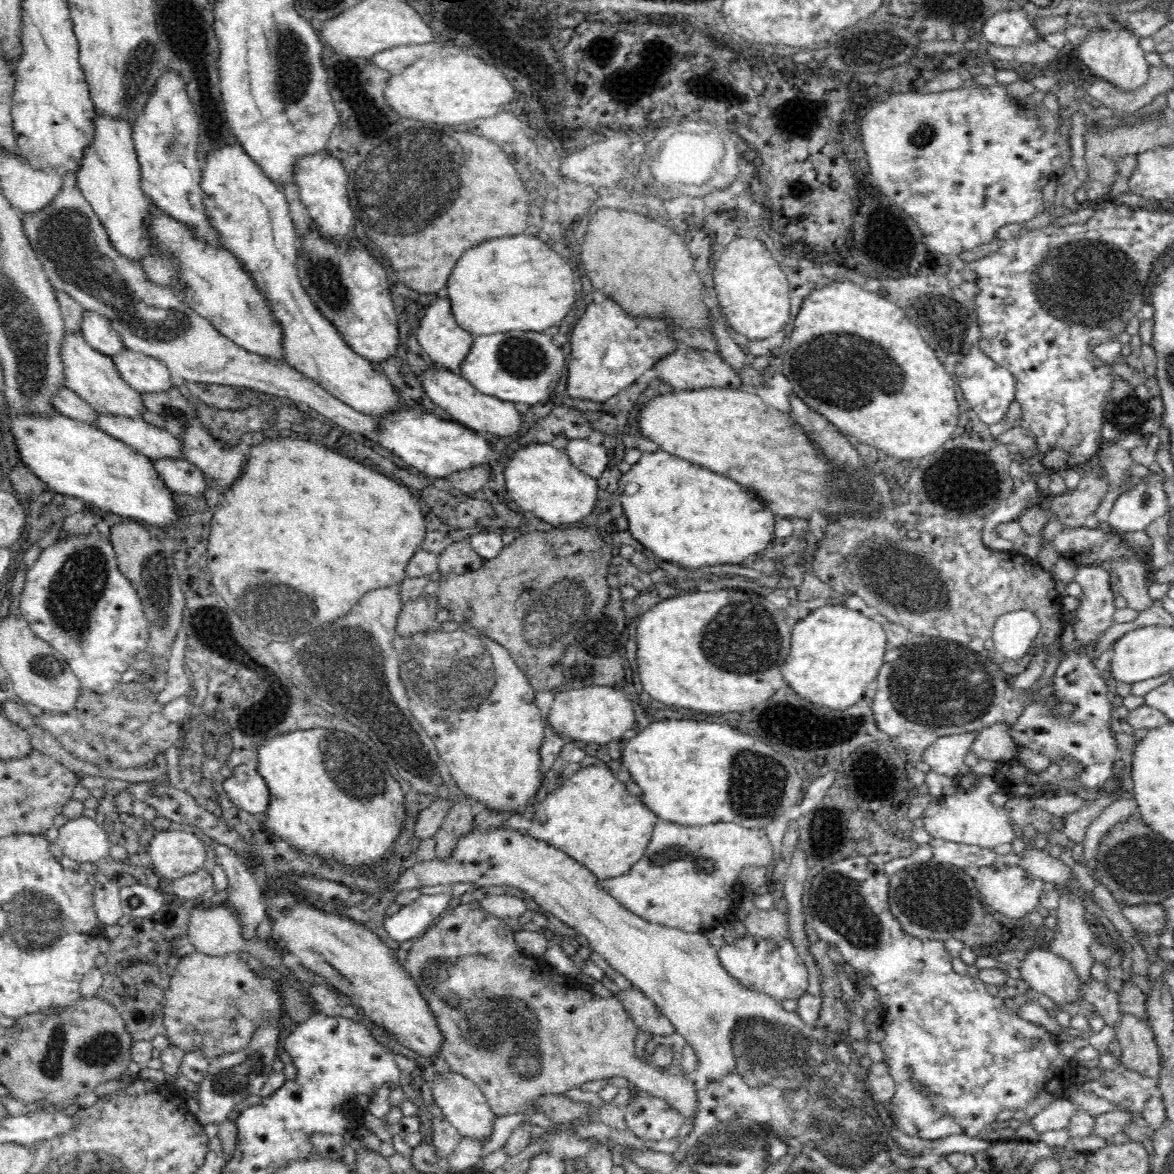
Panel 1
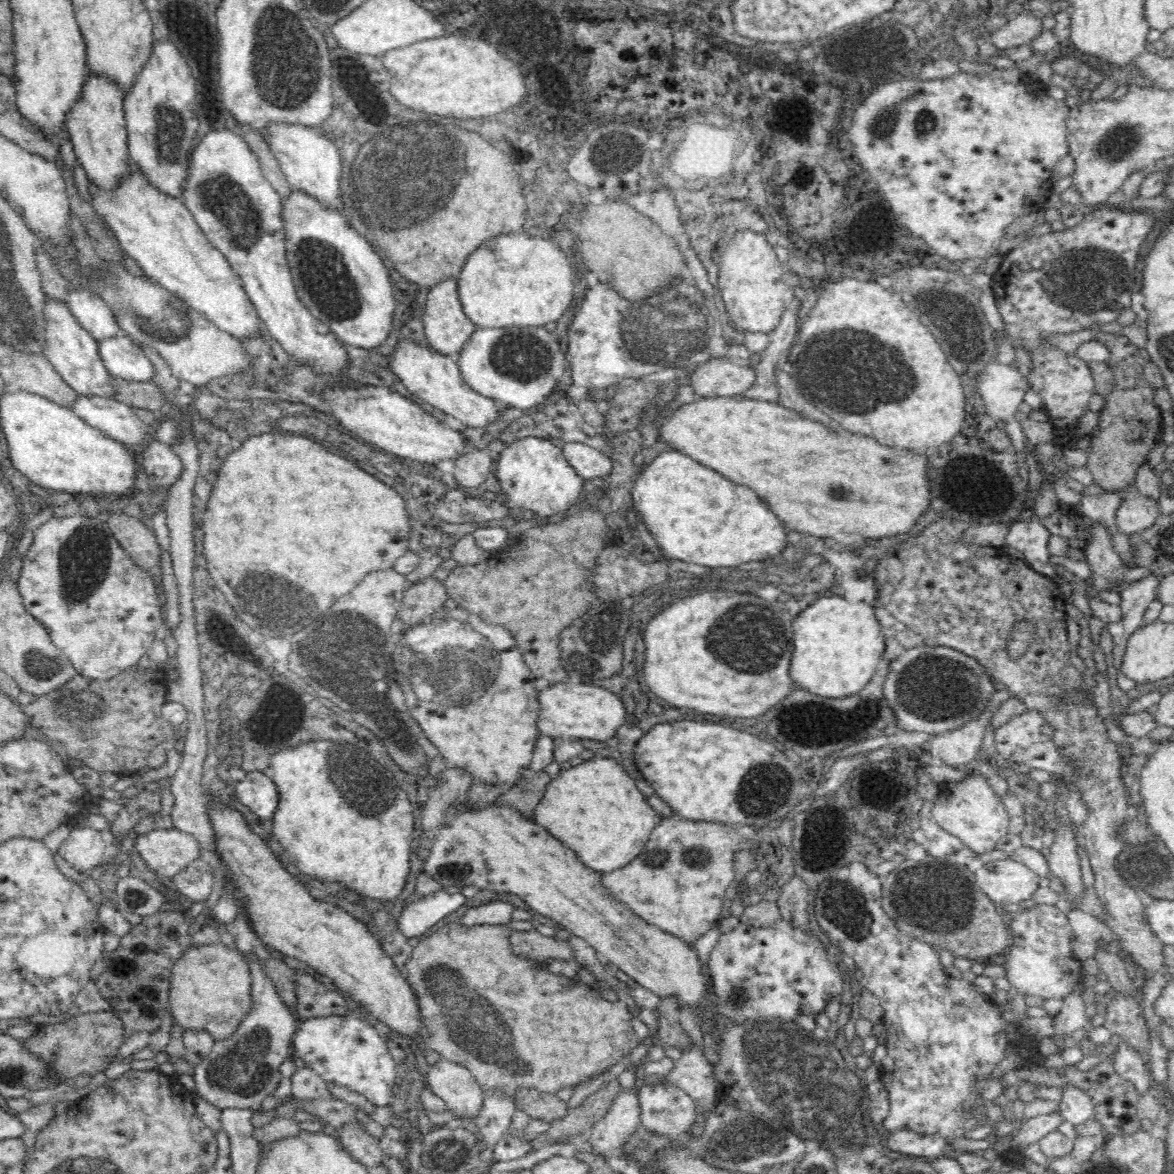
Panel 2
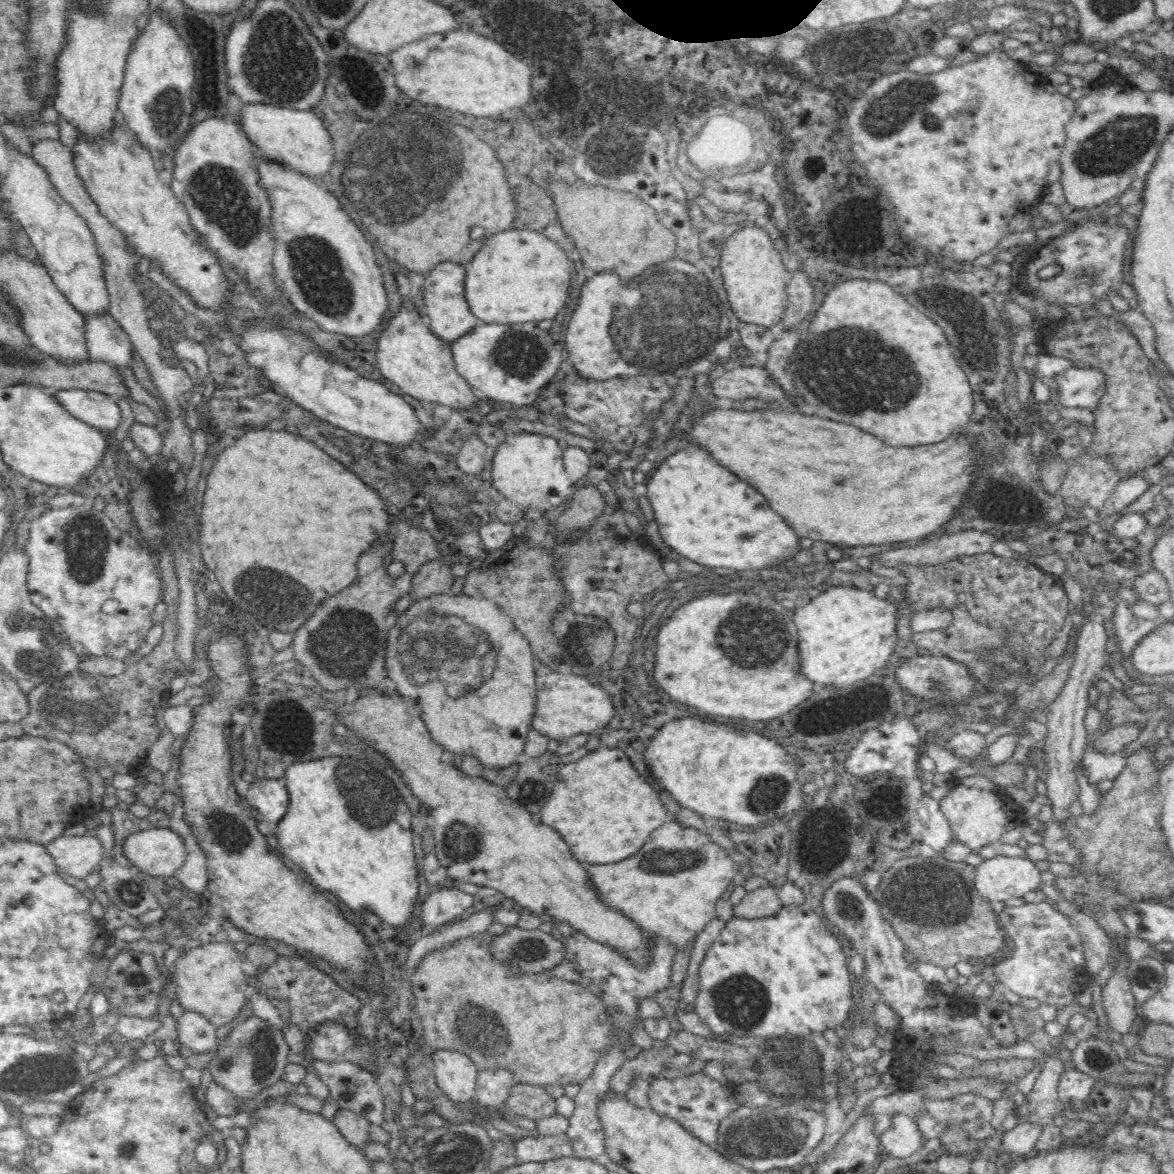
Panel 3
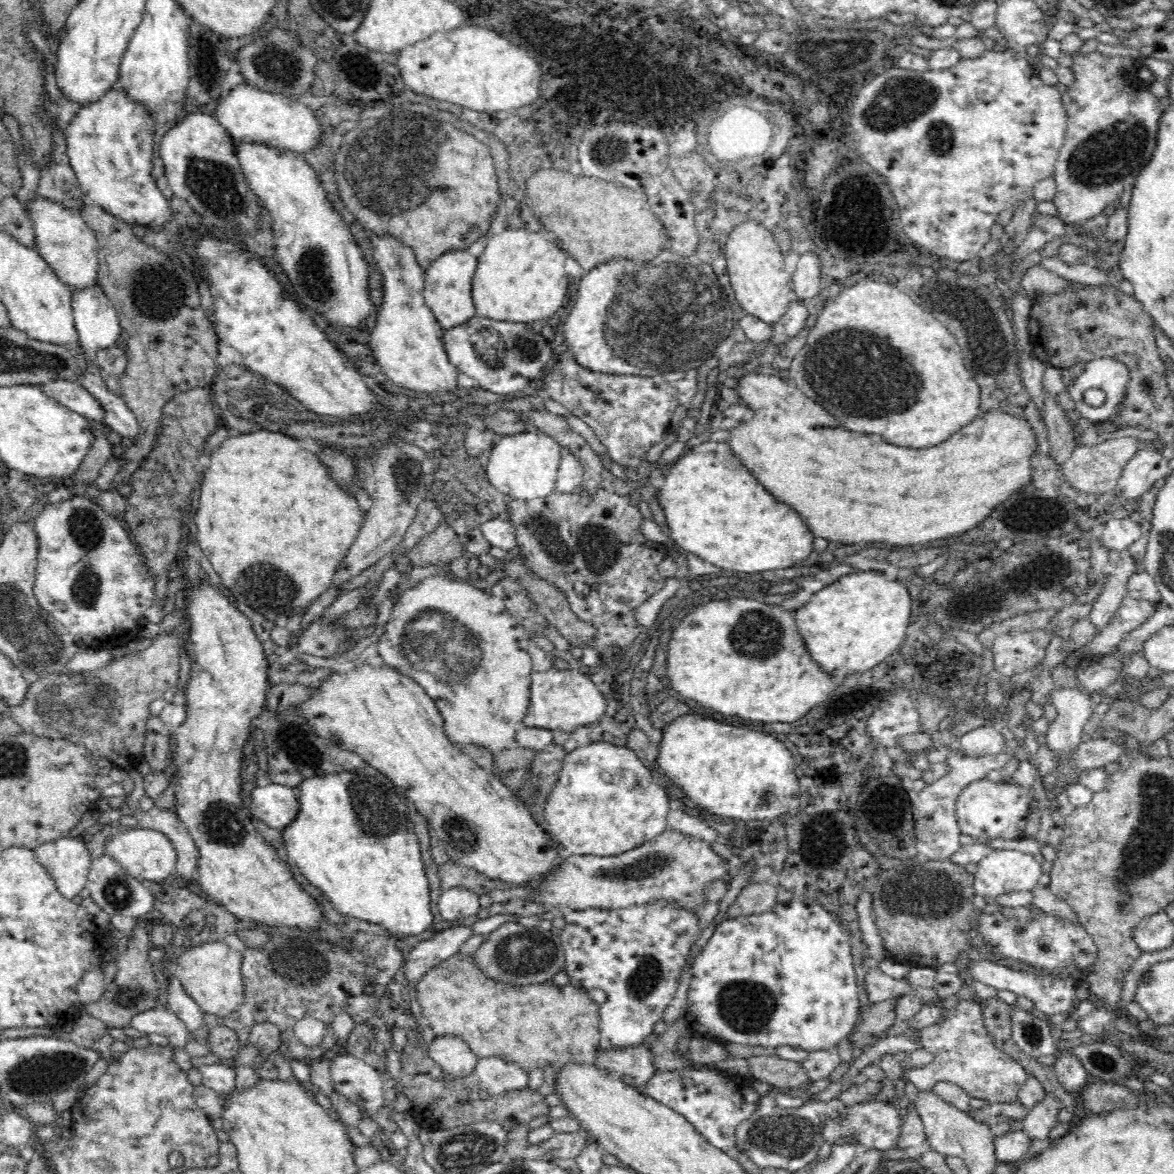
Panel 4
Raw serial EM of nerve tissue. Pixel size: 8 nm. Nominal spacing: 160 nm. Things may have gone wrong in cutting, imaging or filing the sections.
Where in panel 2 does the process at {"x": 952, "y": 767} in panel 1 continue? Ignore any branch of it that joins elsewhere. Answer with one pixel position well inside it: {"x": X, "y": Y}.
{"x": 958, "y": 747}

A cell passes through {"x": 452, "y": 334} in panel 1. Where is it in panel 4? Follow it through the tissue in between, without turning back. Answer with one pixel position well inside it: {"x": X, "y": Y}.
{"x": 449, "y": 281}

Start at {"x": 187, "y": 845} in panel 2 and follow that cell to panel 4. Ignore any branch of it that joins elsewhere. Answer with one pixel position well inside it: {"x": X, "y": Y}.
{"x": 145, "y": 854}

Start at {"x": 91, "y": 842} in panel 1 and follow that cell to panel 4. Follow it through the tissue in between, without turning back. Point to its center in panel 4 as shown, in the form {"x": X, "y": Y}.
{"x": 68, "y": 860}

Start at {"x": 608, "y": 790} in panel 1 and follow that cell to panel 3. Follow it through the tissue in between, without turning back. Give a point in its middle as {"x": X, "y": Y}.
{"x": 602, "y": 808}

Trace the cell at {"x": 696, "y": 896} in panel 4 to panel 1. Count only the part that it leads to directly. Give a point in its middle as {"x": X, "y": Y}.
{"x": 688, "y": 880}

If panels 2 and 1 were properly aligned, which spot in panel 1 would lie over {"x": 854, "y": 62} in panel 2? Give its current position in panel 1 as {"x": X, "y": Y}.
{"x": 854, "y": 62}

